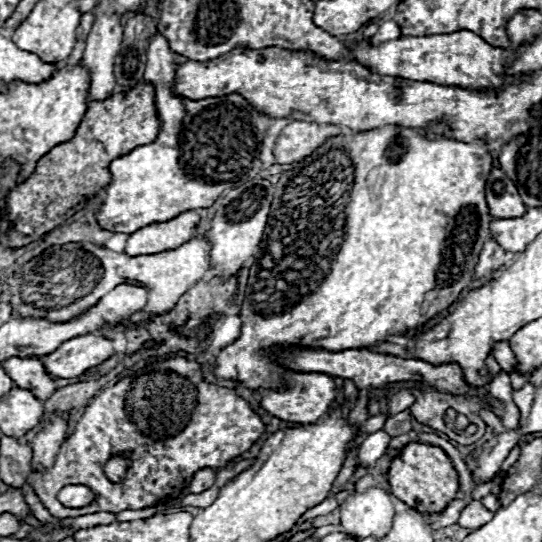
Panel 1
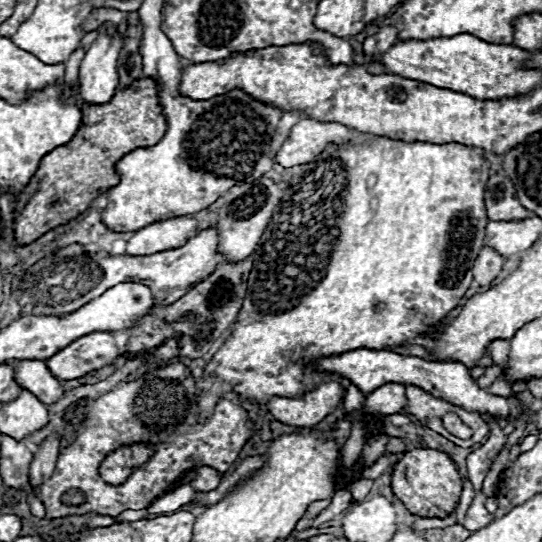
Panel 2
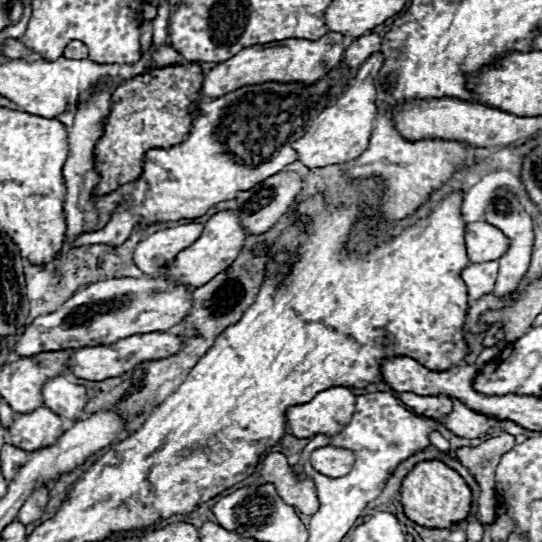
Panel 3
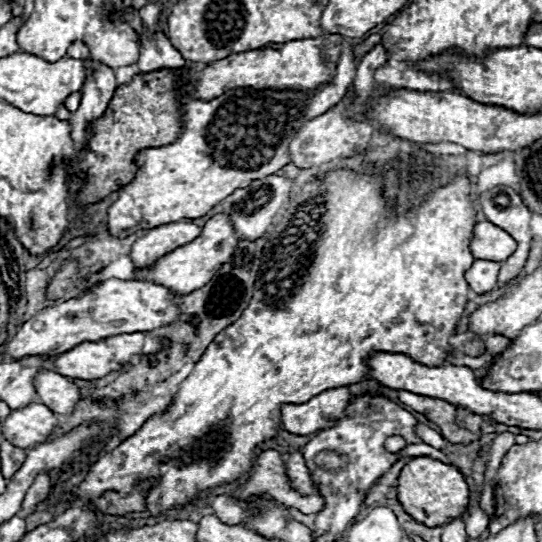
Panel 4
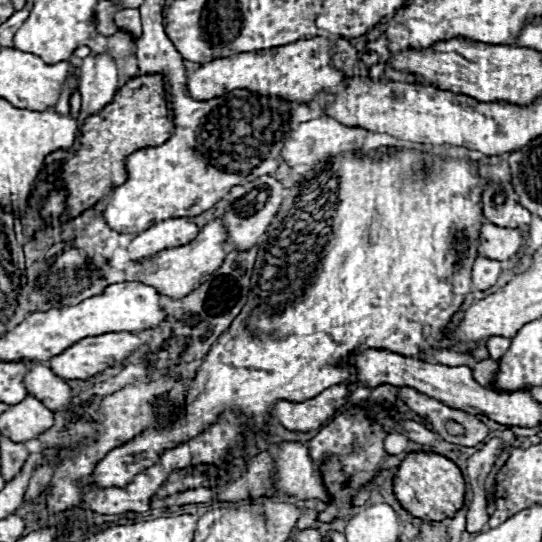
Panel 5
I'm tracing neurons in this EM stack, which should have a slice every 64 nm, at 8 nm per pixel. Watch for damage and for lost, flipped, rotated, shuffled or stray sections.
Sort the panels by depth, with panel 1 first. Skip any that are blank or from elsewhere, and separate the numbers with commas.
1, 2, 5, 4, 3

